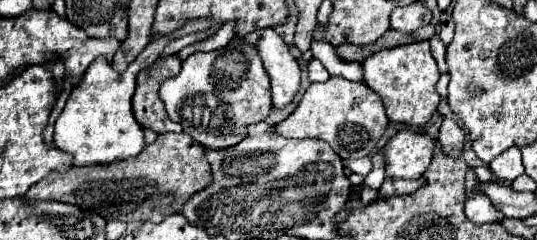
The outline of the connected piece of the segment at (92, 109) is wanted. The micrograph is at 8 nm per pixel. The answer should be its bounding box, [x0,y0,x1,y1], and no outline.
[55,18,213,166]

